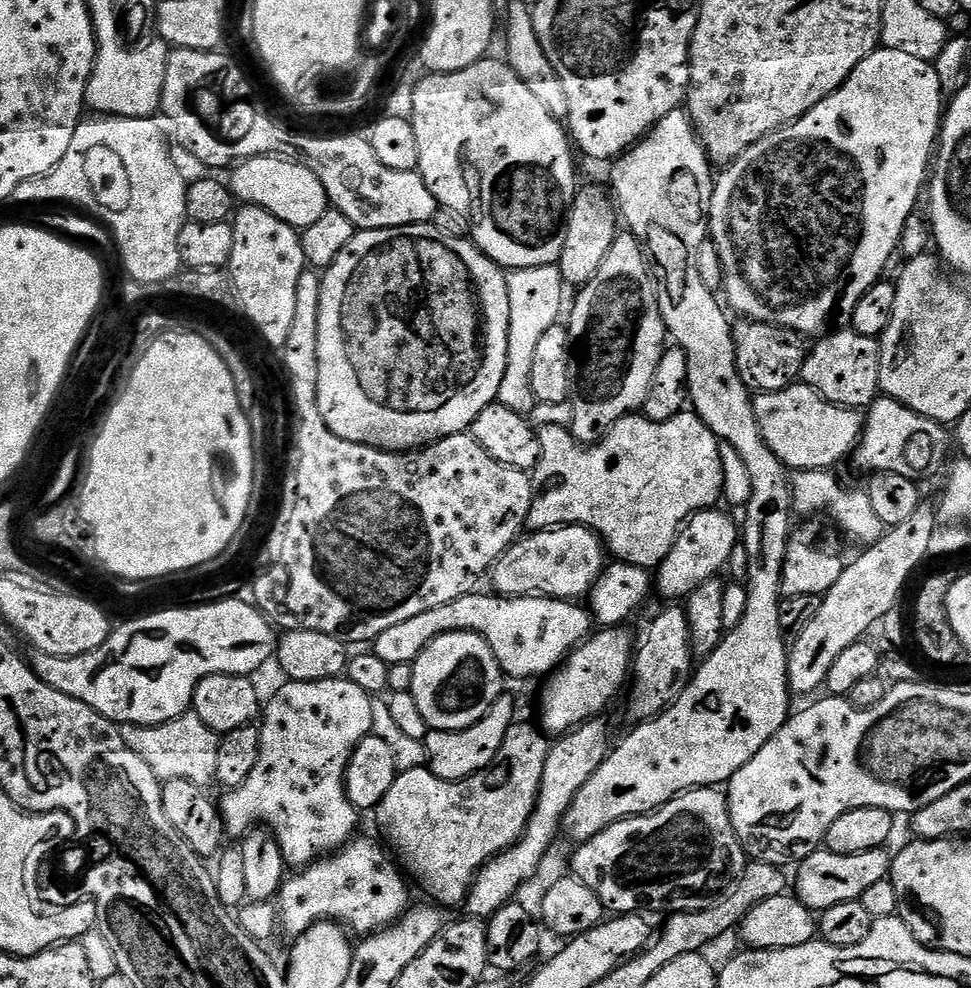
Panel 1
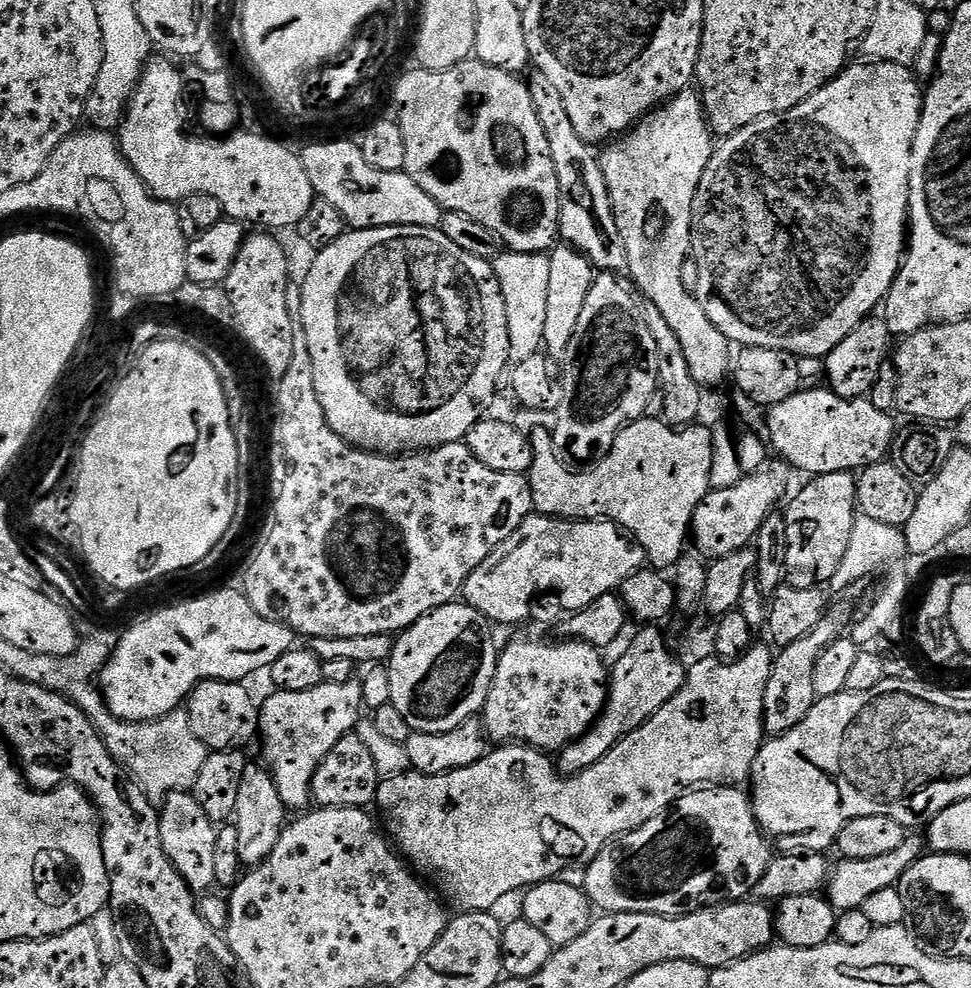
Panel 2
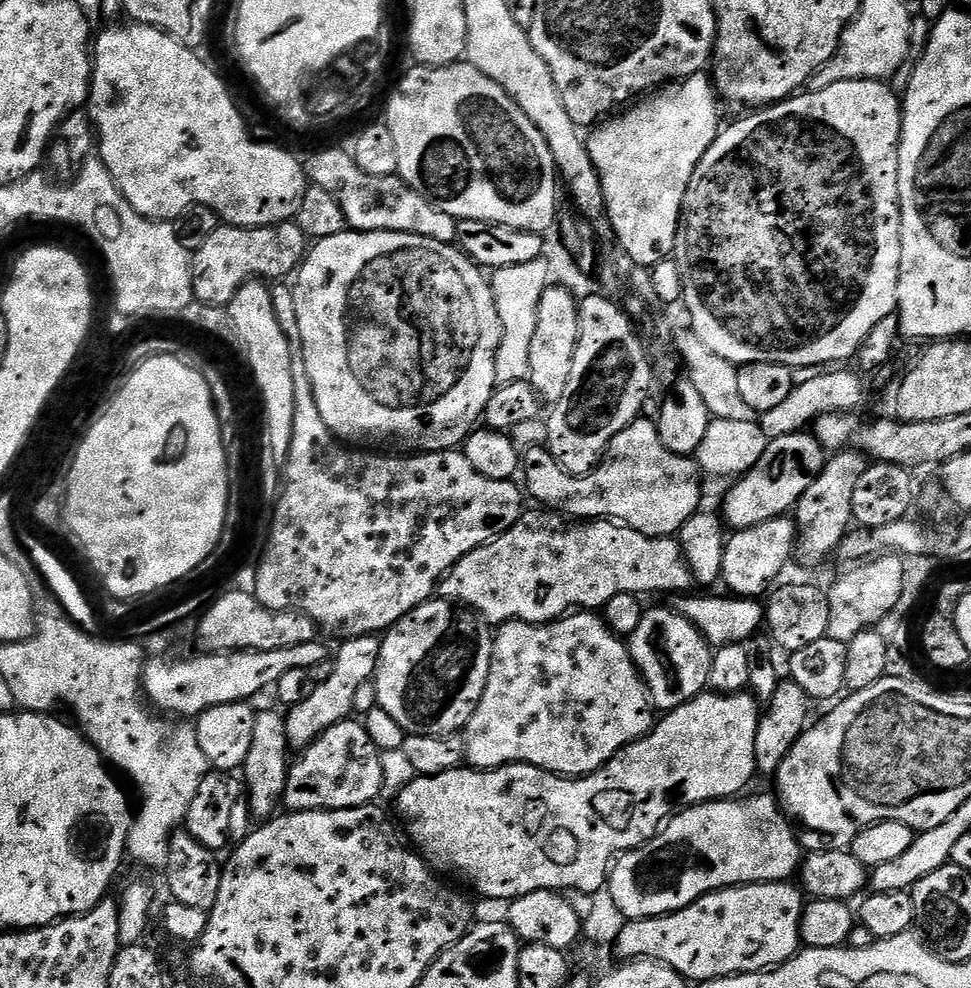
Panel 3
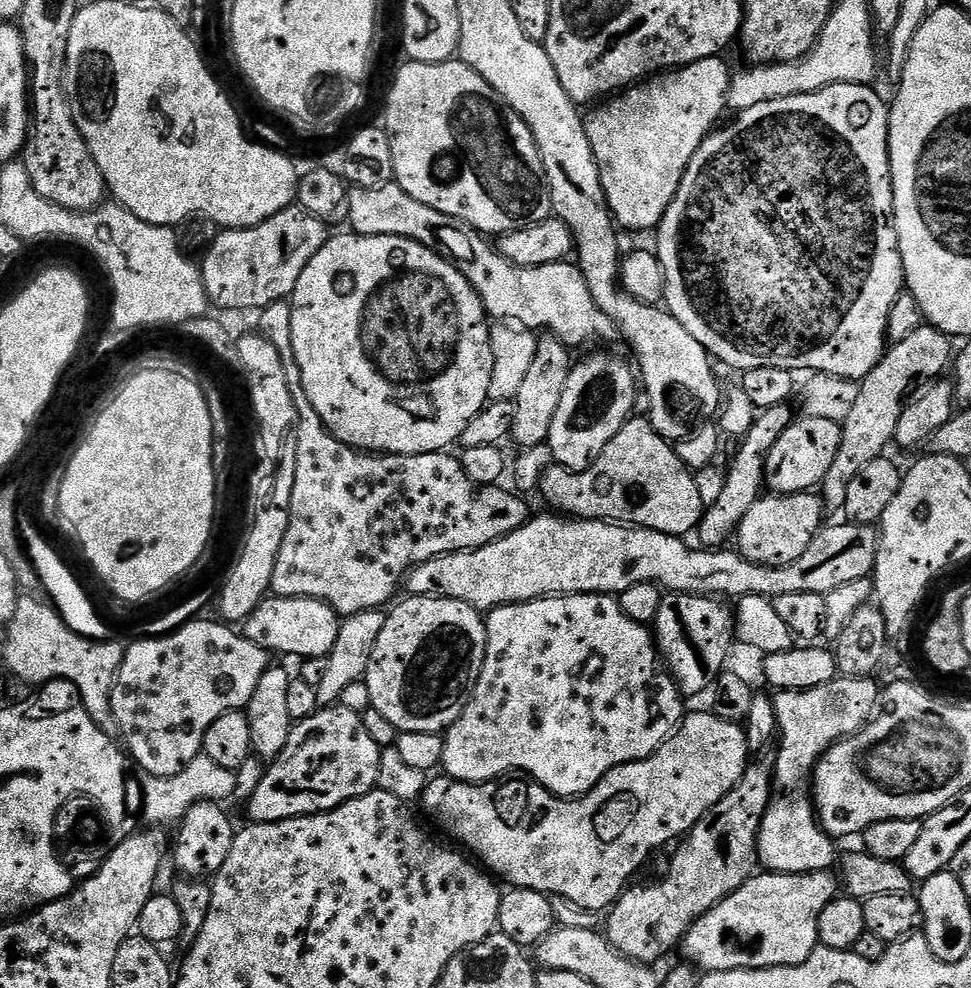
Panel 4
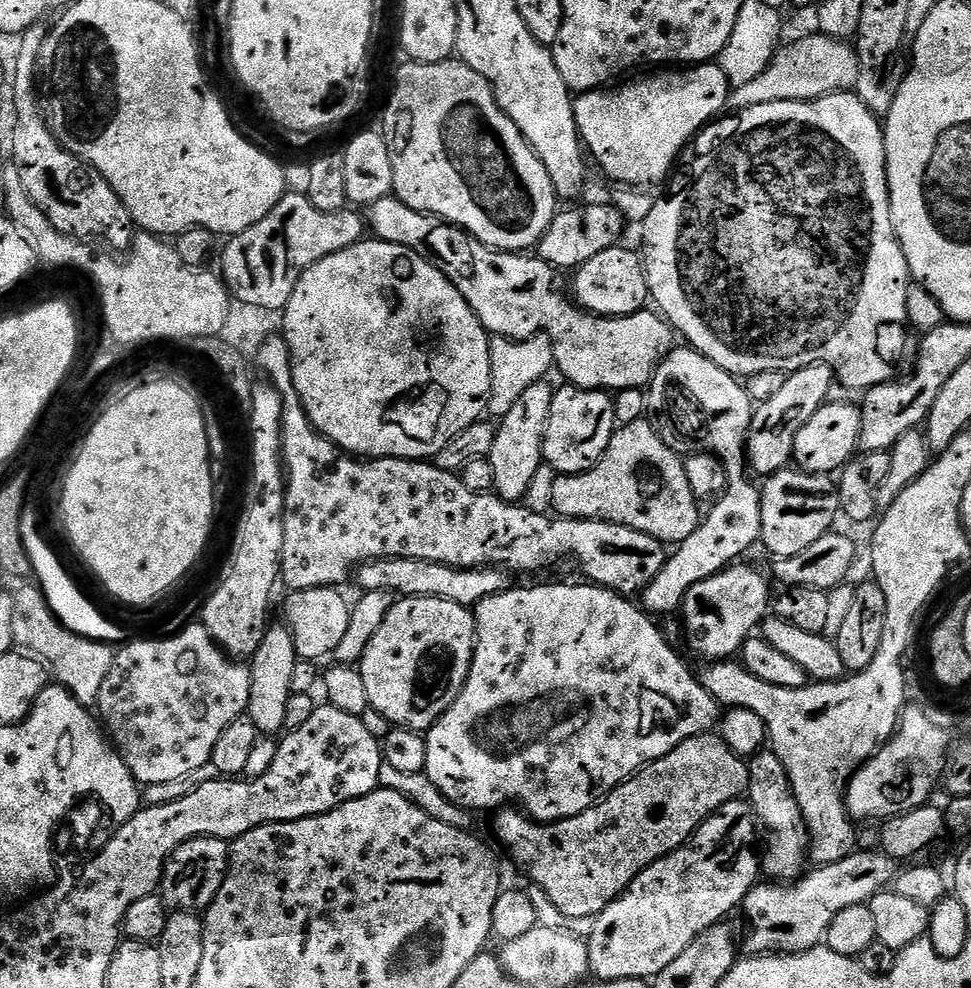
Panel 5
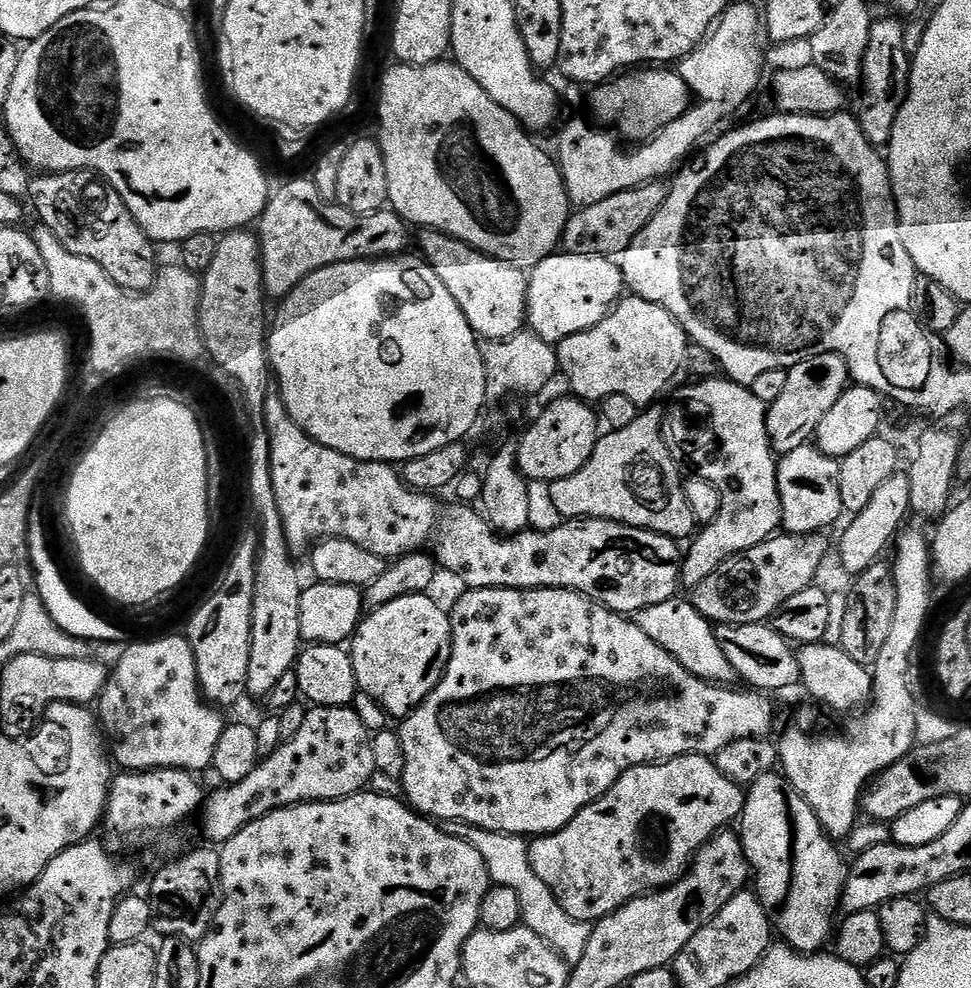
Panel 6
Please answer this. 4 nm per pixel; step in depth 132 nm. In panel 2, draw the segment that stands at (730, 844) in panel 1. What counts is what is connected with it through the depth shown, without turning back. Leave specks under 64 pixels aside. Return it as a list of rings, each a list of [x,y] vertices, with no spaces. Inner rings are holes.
[[[704,786],[699,790],[688,790],[677,799],[671,809],[664,813],[659,820],[651,820],[638,830],[627,832],[624,836],[618,836],[612,843],[592,859],[584,872],[584,891],[588,893],[588,899],[601,913],[633,912],[634,914],[658,914],[659,916],[685,916],[691,912],[697,912],[700,908],[719,906],[725,902],[740,902],[751,897],[756,891],[758,882],[762,882],[762,874],[766,874],[766,868],[774,855],[773,849],[768,849],[769,837],[760,830],[760,823],[752,813],[751,803],[746,802],[746,796],[740,793],[736,786]]]

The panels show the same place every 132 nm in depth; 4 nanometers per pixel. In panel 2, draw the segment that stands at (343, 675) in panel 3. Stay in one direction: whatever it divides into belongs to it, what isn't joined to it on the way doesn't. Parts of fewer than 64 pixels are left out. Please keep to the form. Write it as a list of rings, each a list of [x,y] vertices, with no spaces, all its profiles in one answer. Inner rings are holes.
[[[354,678],[349,684],[325,682],[314,690],[297,692],[273,691],[268,701],[259,705],[259,739],[264,739],[264,760],[276,779],[285,809],[304,810],[313,803],[312,779],[324,759],[344,736],[355,733],[364,708],[360,680]]]

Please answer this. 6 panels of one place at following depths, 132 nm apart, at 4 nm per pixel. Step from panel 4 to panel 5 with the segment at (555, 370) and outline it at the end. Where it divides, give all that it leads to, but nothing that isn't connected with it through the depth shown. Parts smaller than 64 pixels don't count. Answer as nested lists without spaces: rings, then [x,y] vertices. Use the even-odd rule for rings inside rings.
[[[548,382],[529,386],[522,393],[522,398],[514,402],[510,414],[499,417],[494,450],[490,450],[487,460],[490,462],[490,470],[494,470],[495,495],[501,500],[523,501],[526,490],[530,490],[530,482],[534,482],[534,474],[538,474],[544,454],[544,435],[553,395],[553,385],[548,385]]]

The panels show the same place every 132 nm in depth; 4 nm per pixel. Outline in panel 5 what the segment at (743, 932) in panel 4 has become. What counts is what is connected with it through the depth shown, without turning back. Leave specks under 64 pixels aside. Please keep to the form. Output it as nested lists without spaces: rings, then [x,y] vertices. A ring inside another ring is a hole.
[[[857,850],[852,855],[842,858],[842,862],[825,864],[817,867],[817,872],[801,875],[795,882],[788,882],[780,885],[774,882],[760,882],[756,887],[748,891],[747,898],[742,905],[742,913],[748,919],[748,933],[742,936],[742,948],[749,957],[770,956],[783,954],[794,956],[797,952],[808,952],[811,948],[817,947],[827,937],[830,922],[834,922],[837,914],[850,906],[867,904],[874,894],[885,891],[896,879],[898,871],[897,861],[891,860],[884,855],[883,851],[863,852]]]

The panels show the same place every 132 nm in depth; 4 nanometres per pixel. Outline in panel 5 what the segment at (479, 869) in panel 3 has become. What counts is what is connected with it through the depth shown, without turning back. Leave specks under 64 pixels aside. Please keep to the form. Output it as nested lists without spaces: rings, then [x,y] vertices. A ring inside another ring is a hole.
[[[705,734],[682,742],[670,754],[640,769],[619,784],[593,808],[554,824],[541,824],[523,811],[505,806],[495,813],[496,836],[508,847],[516,864],[532,879],[535,887],[550,894],[550,902],[569,920],[591,921],[620,897],[654,862],[678,850],[698,830],[698,826],[726,802],[739,800],[748,792],[748,765],[726,746],[719,735]]]

